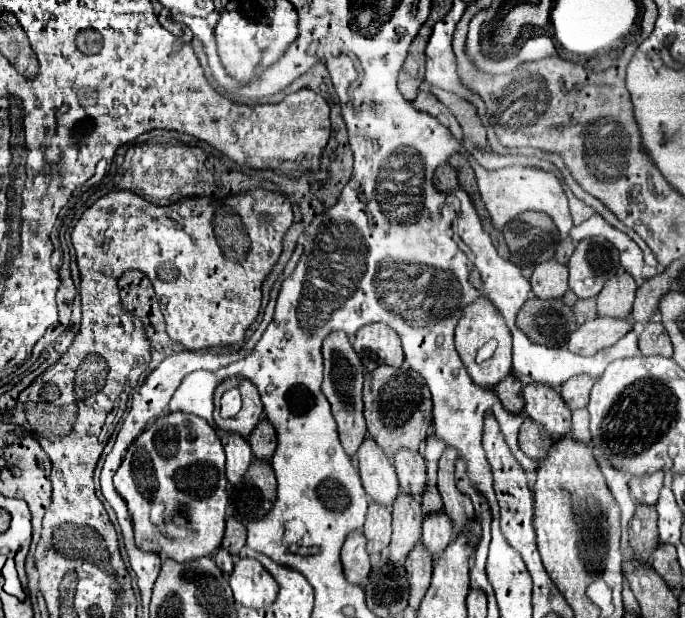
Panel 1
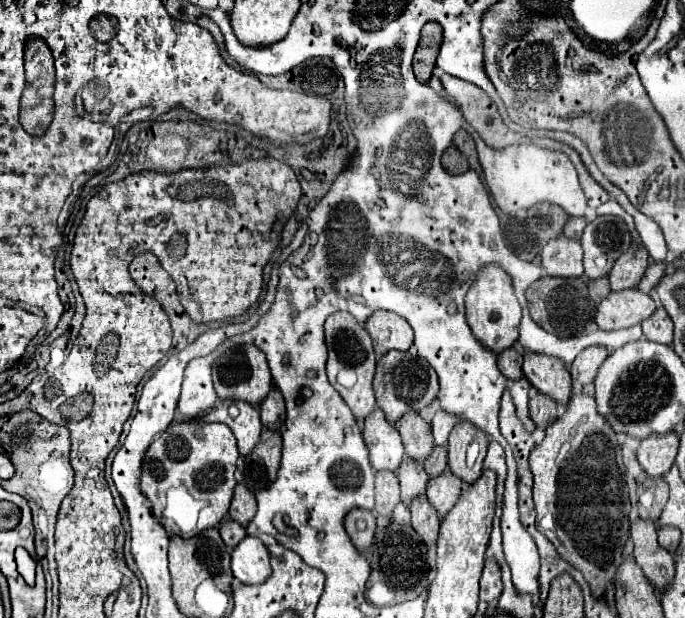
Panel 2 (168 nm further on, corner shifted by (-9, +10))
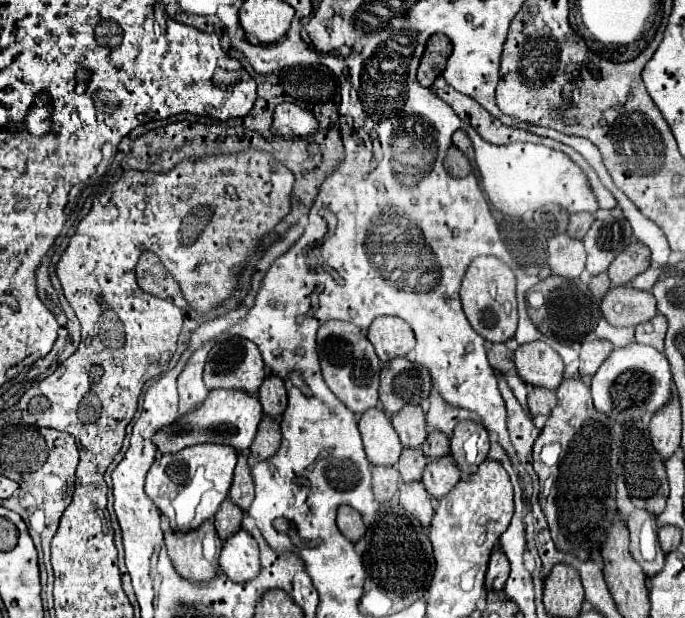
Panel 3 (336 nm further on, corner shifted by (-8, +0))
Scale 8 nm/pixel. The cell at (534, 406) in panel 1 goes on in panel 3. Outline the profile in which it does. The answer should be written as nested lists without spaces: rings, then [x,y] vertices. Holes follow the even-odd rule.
[[[536,340],[530,344],[520,344],[514,352],[514,364],[518,376],[530,386],[544,386],[556,390],[562,382],[562,358],[546,342]]]

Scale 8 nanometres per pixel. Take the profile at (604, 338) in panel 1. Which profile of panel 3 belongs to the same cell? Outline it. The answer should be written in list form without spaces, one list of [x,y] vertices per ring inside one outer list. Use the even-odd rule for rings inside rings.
[[[612,286],[602,296],[600,310],[614,326],[638,326],[656,316],[656,298],[650,290]]]

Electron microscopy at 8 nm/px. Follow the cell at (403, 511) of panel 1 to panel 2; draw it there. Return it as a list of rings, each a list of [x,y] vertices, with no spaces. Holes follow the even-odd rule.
[[[409,458],[403,460],[403,464],[397,470],[397,476],[399,476],[399,486],[401,486],[401,500],[409,508],[415,498],[425,494],[429,476],[423,470],[423,464],[409,460]]]

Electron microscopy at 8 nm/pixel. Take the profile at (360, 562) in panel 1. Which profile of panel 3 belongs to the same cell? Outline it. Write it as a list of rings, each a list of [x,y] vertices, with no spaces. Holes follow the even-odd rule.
[[[340,506],[338,508],[338,518],[336,518],[336,524],[338,524],[338,528],[340,528],[340,532],[348,538],[348,540],[352,540],[352,542],[356,542],[362,534],[364,534],[364,522],[362,522],[362,516],[354,510],[354,508],[350,508],[350,506]]]

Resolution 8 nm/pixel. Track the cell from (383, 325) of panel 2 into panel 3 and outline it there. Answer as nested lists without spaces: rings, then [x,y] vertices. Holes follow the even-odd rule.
[[[396,316],[376,318],[368,330],[368,340],[376,348],[376,354],[382,362],[388,362],[396,356],[406,356],[414,348],[412,328]]]

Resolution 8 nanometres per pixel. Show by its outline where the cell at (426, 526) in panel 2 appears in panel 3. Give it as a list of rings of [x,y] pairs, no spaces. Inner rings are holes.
[[[402,482],[400,484],[400,504],[404,506],[406,512],[414,514],[424,526],[430,524],[434,516],[434,506],[422,482]]]

